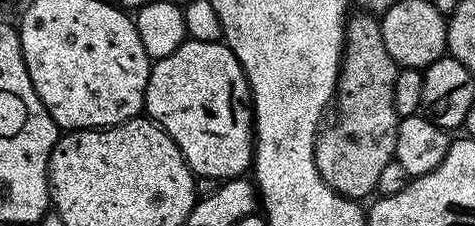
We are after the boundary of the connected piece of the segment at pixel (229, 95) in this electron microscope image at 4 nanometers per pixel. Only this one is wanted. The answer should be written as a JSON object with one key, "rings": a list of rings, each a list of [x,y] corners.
{"rings":[[[187,40],[171,56],[158,58],[152,63],[149,83],[145,89],[144,113],[175,140],[179,152],[193,169],[194,175],[203,178],[228,180],[240,178],[253,164],[253,112],[249,85],[235,52],[220,42]]]}

